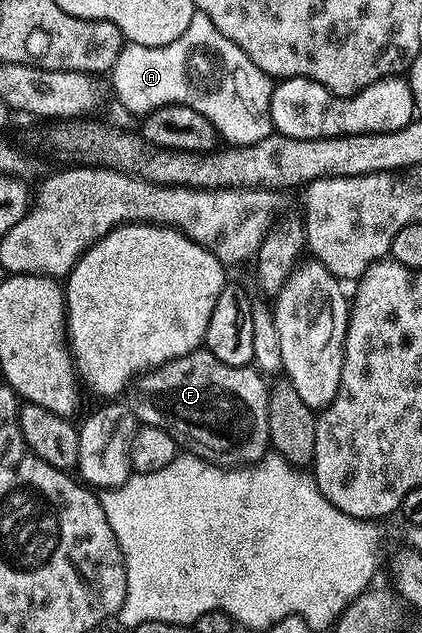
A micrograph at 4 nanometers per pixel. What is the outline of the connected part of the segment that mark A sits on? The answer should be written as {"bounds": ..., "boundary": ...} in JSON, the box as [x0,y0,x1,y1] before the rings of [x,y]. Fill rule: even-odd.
{"bounds":[111,43,275,146],"boundary":[[[132,43],[122,44],[119,51],[119,59],[115,59],[111,70],[113,87],[121,96],[121,101],[129,113],[144,115],[164,105],[182,105],[192,107],[199,111],[199,115],[207,115],[211,123],[215,123],[217,134],[222,142],[230,146],[250,145],[259,143],[259,139],[267,139],[274,132],[273,120],[271,119],[271,95],[275,84],[274,78],[263,79],[259,75],[259,67],[251,67],[249,83],[255,81],[255,85],[243,87],[241,101],[237,101],[237,111],[223,111],[223,105],[215,105],[215,99],[199,99],[199,91],[205,93],[205,63],[191,63],[191,57],[187,55],[187,61],[183,59],[183,47],[179,43],[167,43],[163,47],[143,47]],[[187,91],[197,93],[195,97],[189,97]]]}

